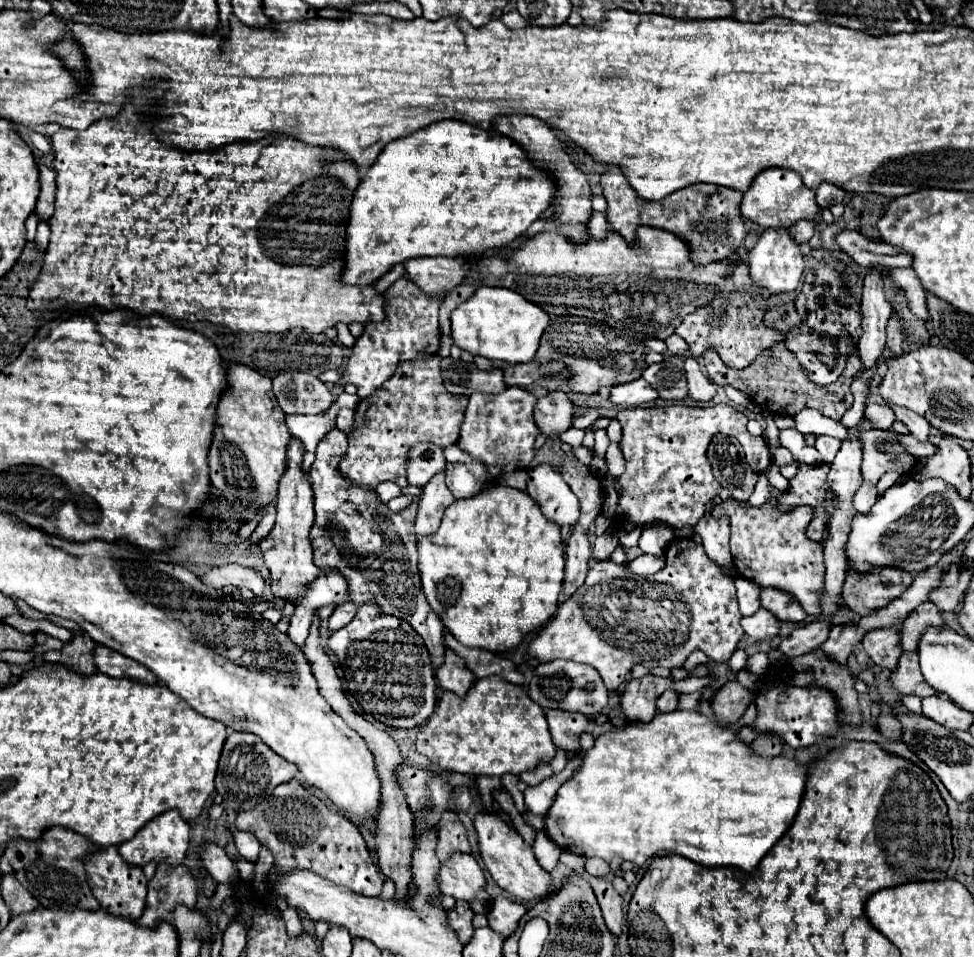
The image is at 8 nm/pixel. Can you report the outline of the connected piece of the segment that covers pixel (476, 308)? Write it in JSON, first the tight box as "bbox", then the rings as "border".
{"bbox":[452,287,550,363],"border":[[[478,287],[474,295],[452,311],[452,339],[454,343],[472,353],[488,359],[508,363],[528,363],[534,359],[540,337],[550,325],[550,315],[538,305],[524,299],[520,293],[502,287]]]}

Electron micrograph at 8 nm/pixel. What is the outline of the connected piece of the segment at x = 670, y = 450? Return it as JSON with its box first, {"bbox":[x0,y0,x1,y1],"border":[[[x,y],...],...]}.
{"bbox":[616,405,772,527],"border":[[[732,405],[626,407],[618,411],[616,419],[622,425],[620,449],[626,457],[626,471],[618,479],[624,489],[618,501],[618,525],[624,521],[636,525],[660,521],[670,527],[696,525],[704,515],[704,503],[718,497],[722,491],[706,459],[708,443],[716,433],[736,437],[744,447],[748,465],[756,473],[764,473],[772,463],[766,441],[748,433],[748,417]]]}

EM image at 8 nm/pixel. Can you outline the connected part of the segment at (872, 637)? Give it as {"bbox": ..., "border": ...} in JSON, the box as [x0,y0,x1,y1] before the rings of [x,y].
{"bbox":[862,625,902,669],"border":[[[902,625],[888,627],[888,629],[876,629],[876,631],[866,633],[862,645],[876,665],[886,667],[886,669],[894,669],[894,665],[898,663],[898,657],[902,653],[900,645],[898,645],[900,629],[902,629]]]}

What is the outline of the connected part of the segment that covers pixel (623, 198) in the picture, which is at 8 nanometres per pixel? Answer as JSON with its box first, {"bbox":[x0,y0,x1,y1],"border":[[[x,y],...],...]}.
{"bbox":[602,165,746,263],"border":[[[610,165],[602,173],[602,189],[604,197],[608,201],[608,223],[616,233],[626,237],[626,241],[632,239],[634,229],[640,225],[650,225],[658,229],[666,229],[688,241],[692,249],[694,261],[700,263],[710,263],[710,261],[722,261],[730,259],[738,247],[742,245],[742,239],[746,237],[744,229],[744,219],[738,213],[738,205],[742,199],[742,193],[730,187],[722,185],[690,185],[686,189],[680,189],[660,201],[646,201],[638,197],[634,189],[630,189],[630,183],[622,175],[622,169],[618,165]]]}

